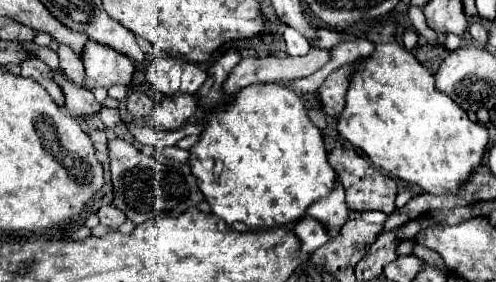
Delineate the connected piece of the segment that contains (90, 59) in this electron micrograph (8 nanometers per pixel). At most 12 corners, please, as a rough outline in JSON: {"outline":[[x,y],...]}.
{"outline":[[89,41],[87,87],[131,85],[133,61]]}

